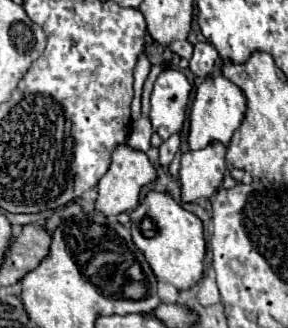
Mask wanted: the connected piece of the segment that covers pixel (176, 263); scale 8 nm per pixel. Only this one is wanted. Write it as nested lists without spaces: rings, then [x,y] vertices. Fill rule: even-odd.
[[[151,190],[147,192],[139,206],[129,214],[131,218],[131,234],[135,246],[143,252],[145,260],[149,262],[151,270],[157,278],[171,282],[177,290],[191,288],[203,274],[203,258],[205,258],[205,238],[203,238],[203,224],[201,220],[177,204],[171,194]],[[143,220],[151,220],[151,234],[145,236]]]

